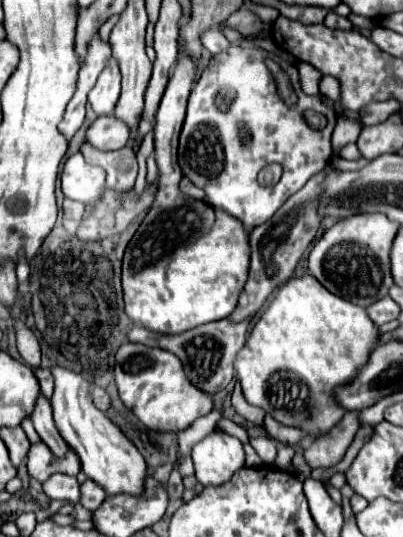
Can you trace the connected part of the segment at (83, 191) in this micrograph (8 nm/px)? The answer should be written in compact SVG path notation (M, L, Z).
M74 153L64 163L60 185L68 199L94 205L104 189L104 171L88 165L80 153Z

